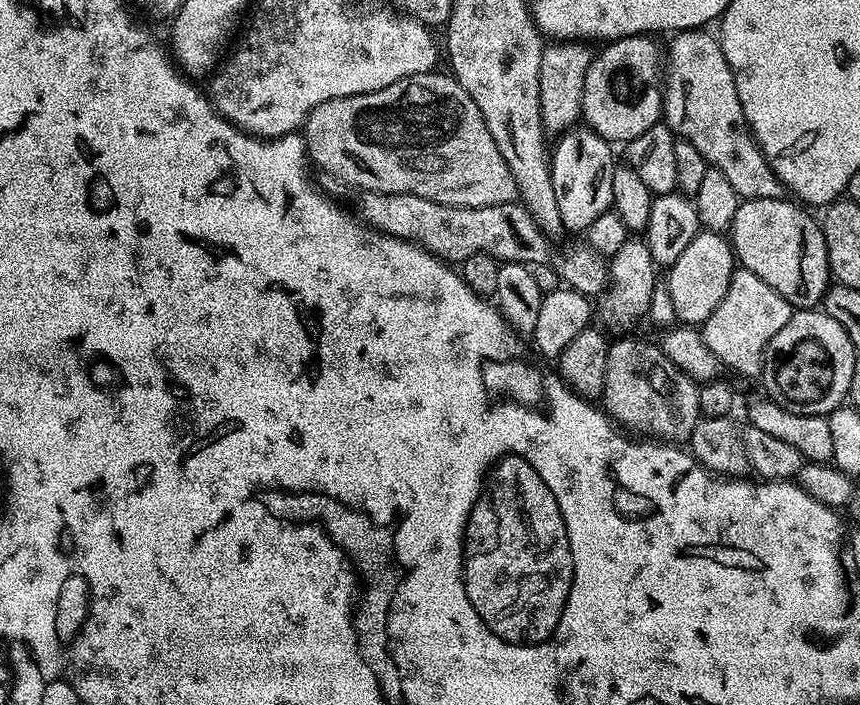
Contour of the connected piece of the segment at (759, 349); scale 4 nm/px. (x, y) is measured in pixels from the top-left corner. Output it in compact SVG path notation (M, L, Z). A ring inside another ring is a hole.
M737 267L722 302L718 302L714 314L702 325L702 335L725 369L733 368L740 376L759 377L764 370L764 351L770 338L790 322L793 311L774 286L766 286L758 274Z

